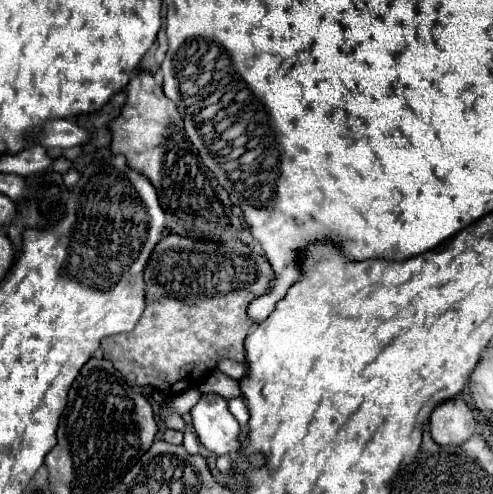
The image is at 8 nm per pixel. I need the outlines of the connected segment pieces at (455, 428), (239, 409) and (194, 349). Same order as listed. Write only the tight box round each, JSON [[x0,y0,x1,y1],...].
[[430,398,476,446],[228,398,248,424],[104,234,274,396]]

